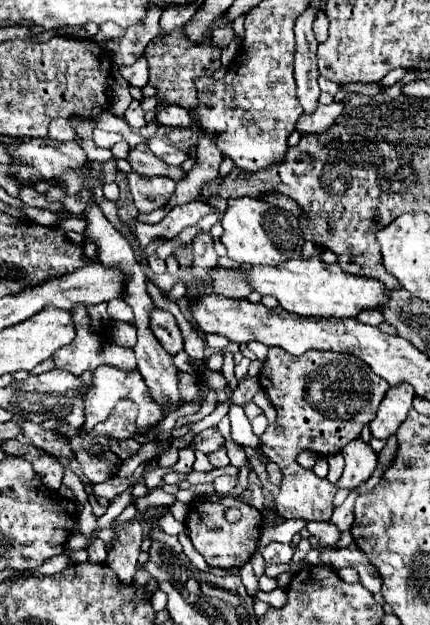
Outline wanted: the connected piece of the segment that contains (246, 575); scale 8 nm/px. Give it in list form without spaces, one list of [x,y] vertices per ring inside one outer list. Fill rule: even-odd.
[[[245,564],[241,570],[239,570],[239,574],[241,574],[241,580],[243,580],[243,584],[245,584],[245,588],[247,588],[247,594],[251,596],[251,598],[255,598],[255,594],[257,594],[257,578],[255,578],[255,574],[253,574],[253,568],[251,568],[251,564]]]

